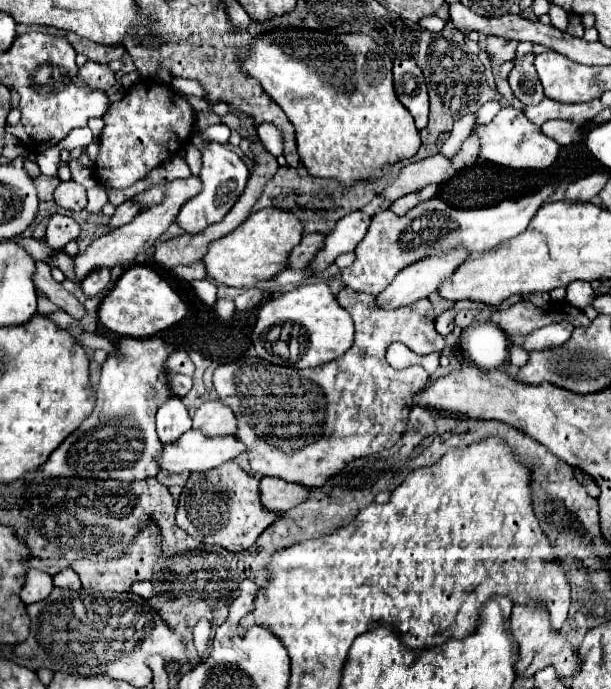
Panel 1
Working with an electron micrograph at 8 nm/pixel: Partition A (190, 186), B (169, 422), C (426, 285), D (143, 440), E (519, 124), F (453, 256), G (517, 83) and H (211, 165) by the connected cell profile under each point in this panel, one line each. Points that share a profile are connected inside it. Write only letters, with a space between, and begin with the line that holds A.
A
B
C F
D
E
G
H

